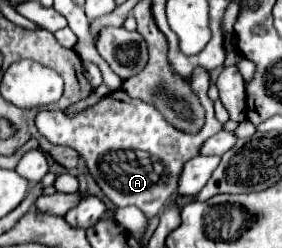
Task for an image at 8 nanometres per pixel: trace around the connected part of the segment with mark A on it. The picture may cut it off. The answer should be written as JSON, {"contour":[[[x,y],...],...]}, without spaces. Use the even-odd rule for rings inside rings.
{"contour":[[[197,71],[191,89],[205,107],[205,125],[193,135],[175,129],[155,105],[133,99],[123,89],[107,93],[99,103],[71,119],[65,117],[63,111],[41,109],[37,113],[37,129],[51,143],[69,145],[79,151],[95,183],[117,207],[135,205],[145,213],[145,217],[153,217],[177,191],[177,175],[181,173],[183,163],[193,155],[199,155],[201,143],[223,129],[215,119],[213,101],[207,97],[209,73]]]}

